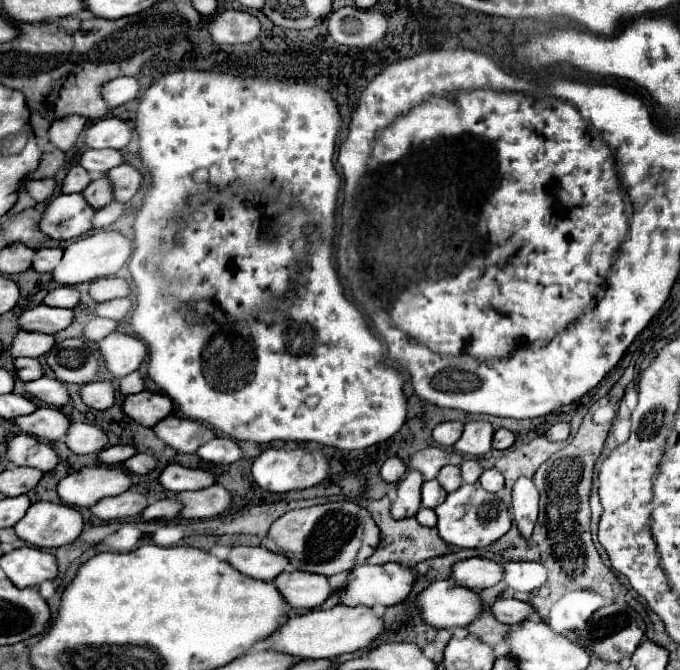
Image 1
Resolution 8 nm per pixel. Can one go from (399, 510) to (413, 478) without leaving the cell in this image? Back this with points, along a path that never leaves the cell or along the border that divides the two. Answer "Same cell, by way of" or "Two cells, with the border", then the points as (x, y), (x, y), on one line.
Same cell, by way of (406, 495)

